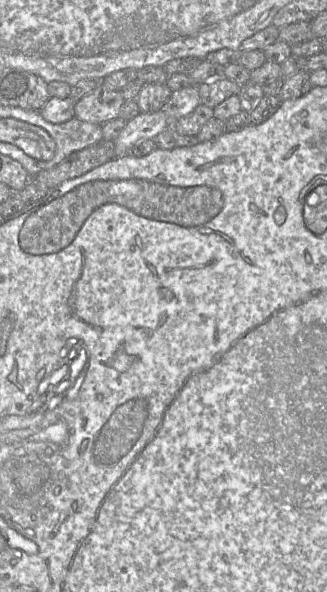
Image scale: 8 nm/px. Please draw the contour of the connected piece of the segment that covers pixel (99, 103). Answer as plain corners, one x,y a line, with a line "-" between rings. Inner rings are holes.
101,84
90,94
75,103
75,118
94,124
104,124
119,117
125,100
121,90

